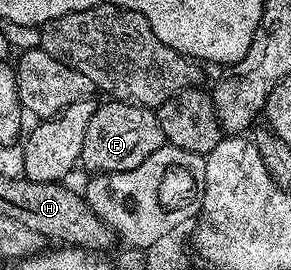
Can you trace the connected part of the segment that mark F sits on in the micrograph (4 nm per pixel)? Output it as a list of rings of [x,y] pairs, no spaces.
[[[108,99],[106,103],[100,103],[96,107],[95,113],[89,118],[89,127],[85,130],[81,164],[84,164],[91,174],[131,171],[165,144],[158,115],[152,109],[143,108],[140,104],[127,104],[124,100]]]

